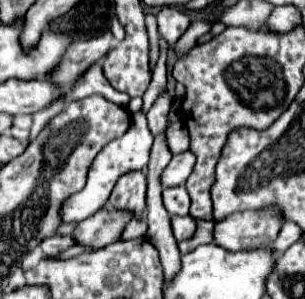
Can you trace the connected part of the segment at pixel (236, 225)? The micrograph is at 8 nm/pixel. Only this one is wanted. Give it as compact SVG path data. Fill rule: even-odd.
M276 209L240 211L232 213L214 225L214 245L228 251L264 249L268 247L282 227Z

